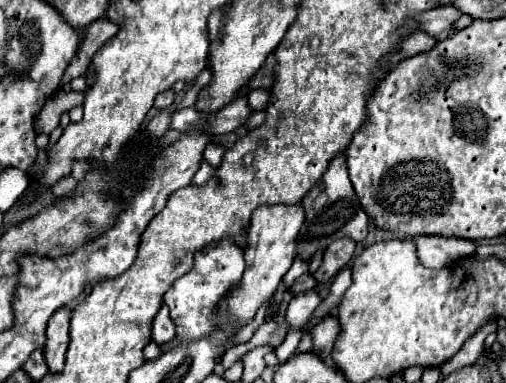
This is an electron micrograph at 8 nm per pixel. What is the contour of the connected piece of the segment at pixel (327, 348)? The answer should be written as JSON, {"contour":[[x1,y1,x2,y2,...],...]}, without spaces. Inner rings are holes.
{"contour":[[335,315,325,317,319,325,313,327,313,349,317,355,321,355,323,359,331,357,333,345,335,345,335,337,339,337,339,321]]}

